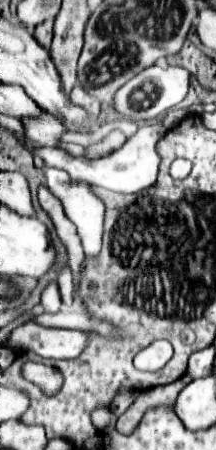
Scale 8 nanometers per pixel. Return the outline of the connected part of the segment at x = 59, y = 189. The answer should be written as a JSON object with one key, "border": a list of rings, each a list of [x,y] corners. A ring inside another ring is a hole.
{"border":[[[45,167],[45,185],[61,199],[65,215],[77,225],[79,237],[85,247],[85,255],[97,255],[101,251],[103,235],[103,201],[91,193],[83,181],[71,179],[61,169]]]}

